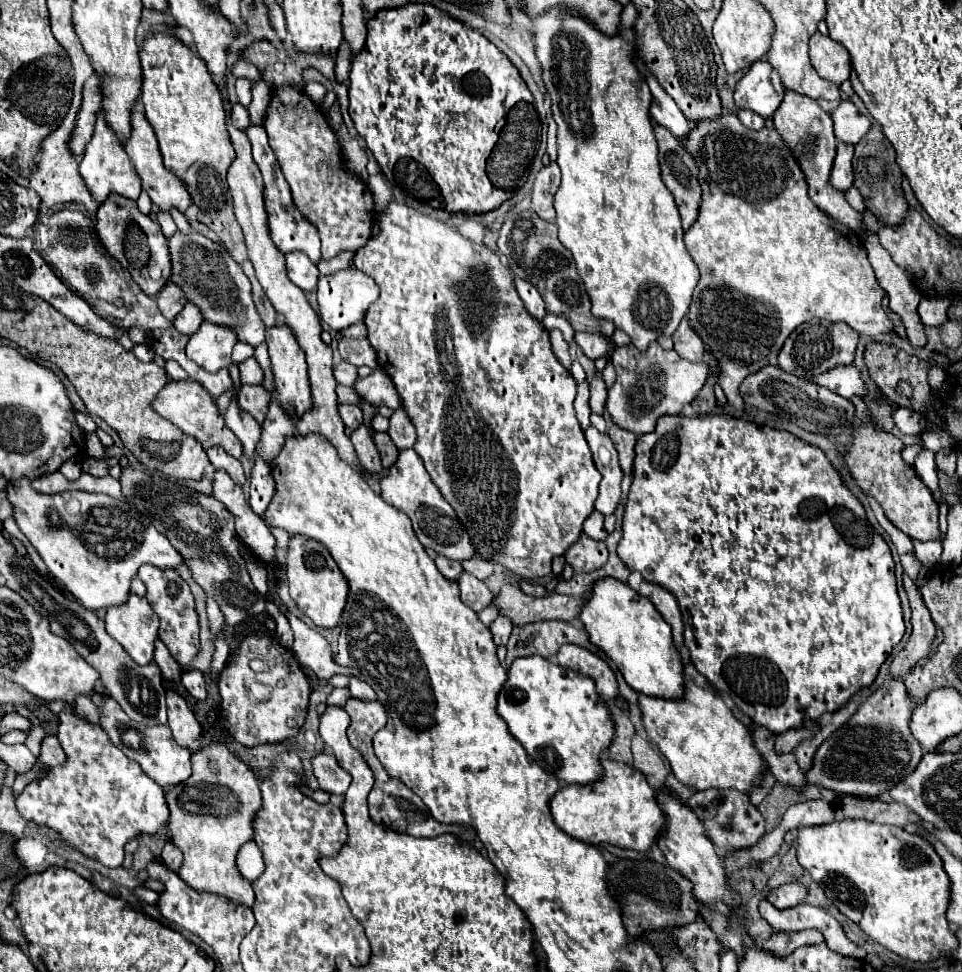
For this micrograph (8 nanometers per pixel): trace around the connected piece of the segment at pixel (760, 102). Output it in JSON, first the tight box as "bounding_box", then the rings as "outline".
{"bounding_box":[734,60,784,118],"outline":[[[758,60],[750,66],[746,76],[738,82],[734,100],[740,108],[748,108],[764,118],[772,118],[784,98],[784,86],[778,72],[766,62]]]}

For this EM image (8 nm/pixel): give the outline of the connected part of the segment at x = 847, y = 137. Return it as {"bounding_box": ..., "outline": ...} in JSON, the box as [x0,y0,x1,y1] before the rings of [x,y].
{"bounding_box":[832,100,870,144],"outline":[[[842,100],[832,112],[836,138],[848,144],[858,144],[870,130],[870,120],[854,106],[852,100]]]}

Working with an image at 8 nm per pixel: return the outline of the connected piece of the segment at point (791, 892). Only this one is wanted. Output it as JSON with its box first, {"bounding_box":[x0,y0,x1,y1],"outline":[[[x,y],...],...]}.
{"bounding_box":[766,882,806,908],"outline":[[[792,882],[792,884],[782,884],[766,894],[766,900],[774,904],[776,908],[790,908],[806,898],[806,886],[802,882]]]}

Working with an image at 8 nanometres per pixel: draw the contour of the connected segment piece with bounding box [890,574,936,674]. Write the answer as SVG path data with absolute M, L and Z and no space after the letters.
M904 574L904 588L908 592L910 598L910 608L912 608L912 634L906 642L906 646L898 652L898 656L894 658L892 666L890 666L890 674L906 674L920 658L924 658L930 650L930 644L934 640L936 628L934 622L922 602L922 594L916 586L916 582Z

